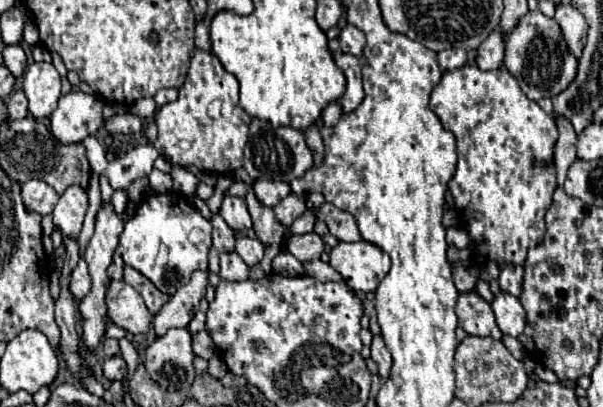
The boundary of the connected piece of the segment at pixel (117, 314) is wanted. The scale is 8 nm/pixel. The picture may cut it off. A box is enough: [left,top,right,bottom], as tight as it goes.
[106,281,152,335]

